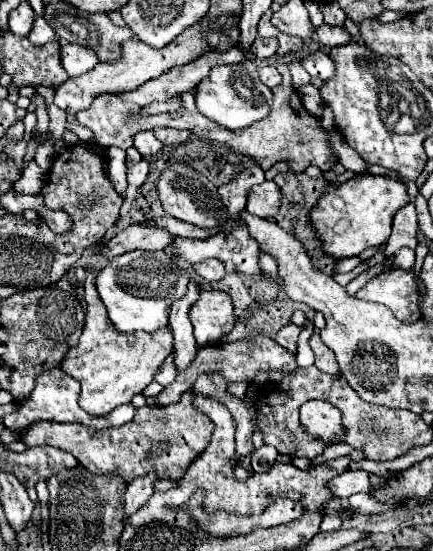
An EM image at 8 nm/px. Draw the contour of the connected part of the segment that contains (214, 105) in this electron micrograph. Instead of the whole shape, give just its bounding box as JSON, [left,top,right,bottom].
[195,62,273,130]

